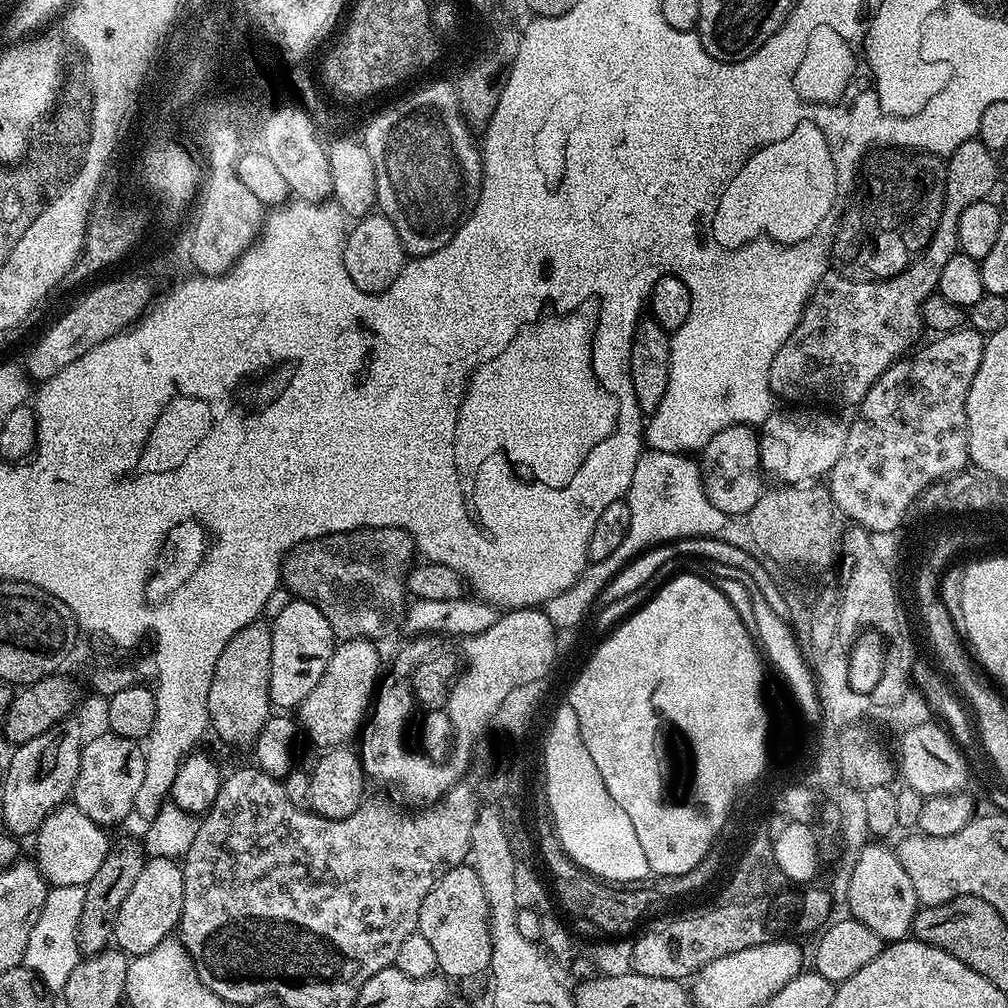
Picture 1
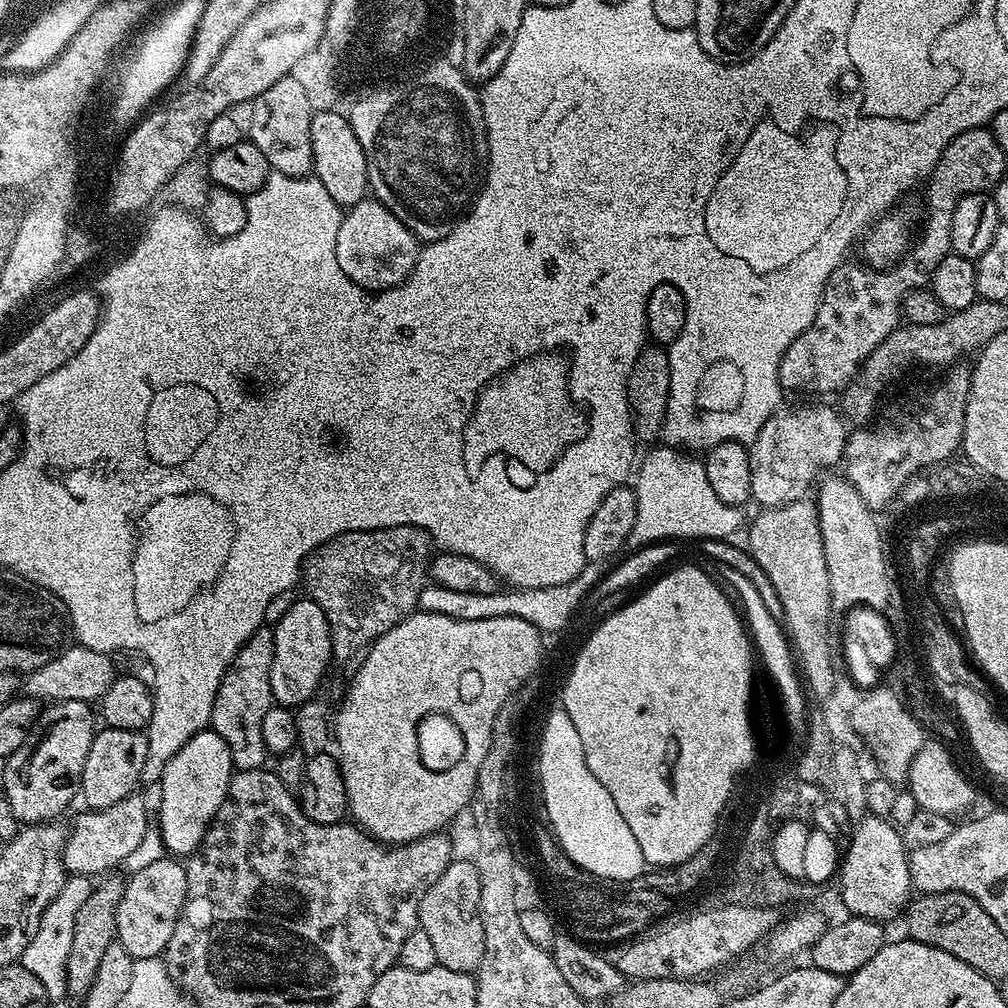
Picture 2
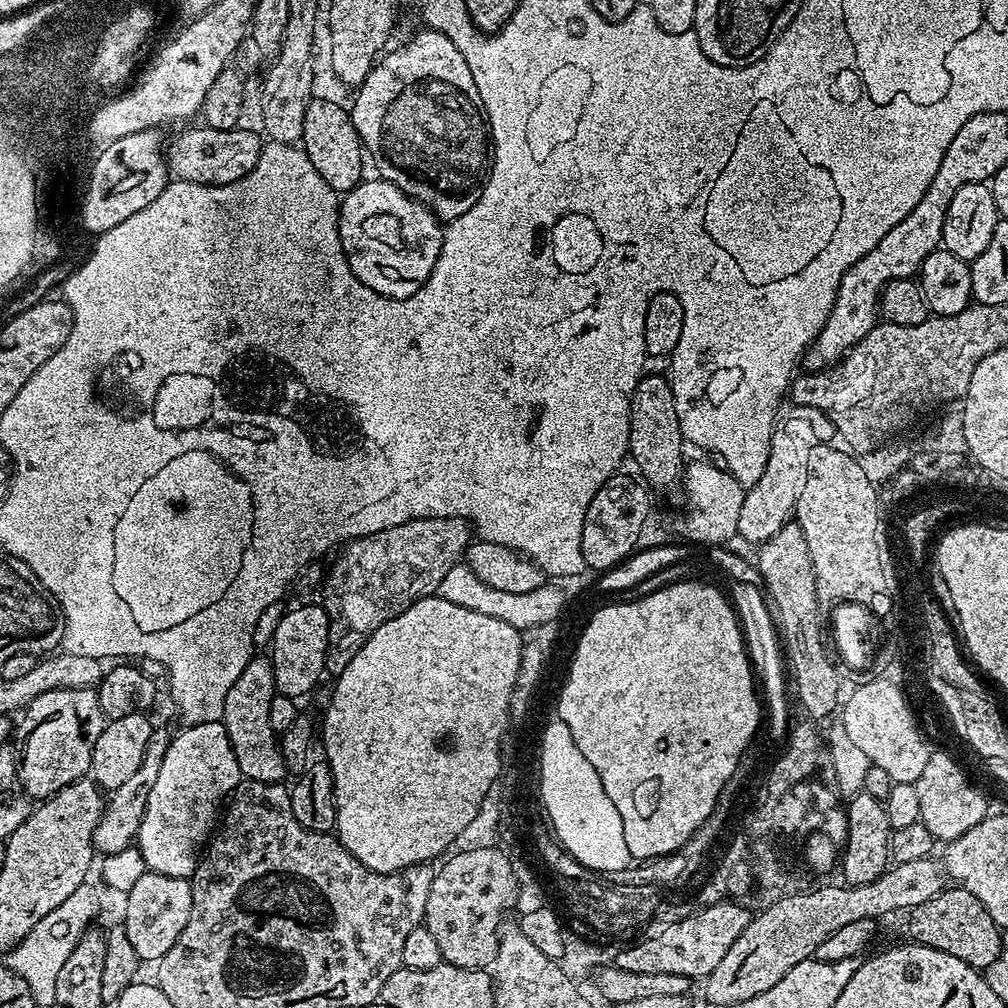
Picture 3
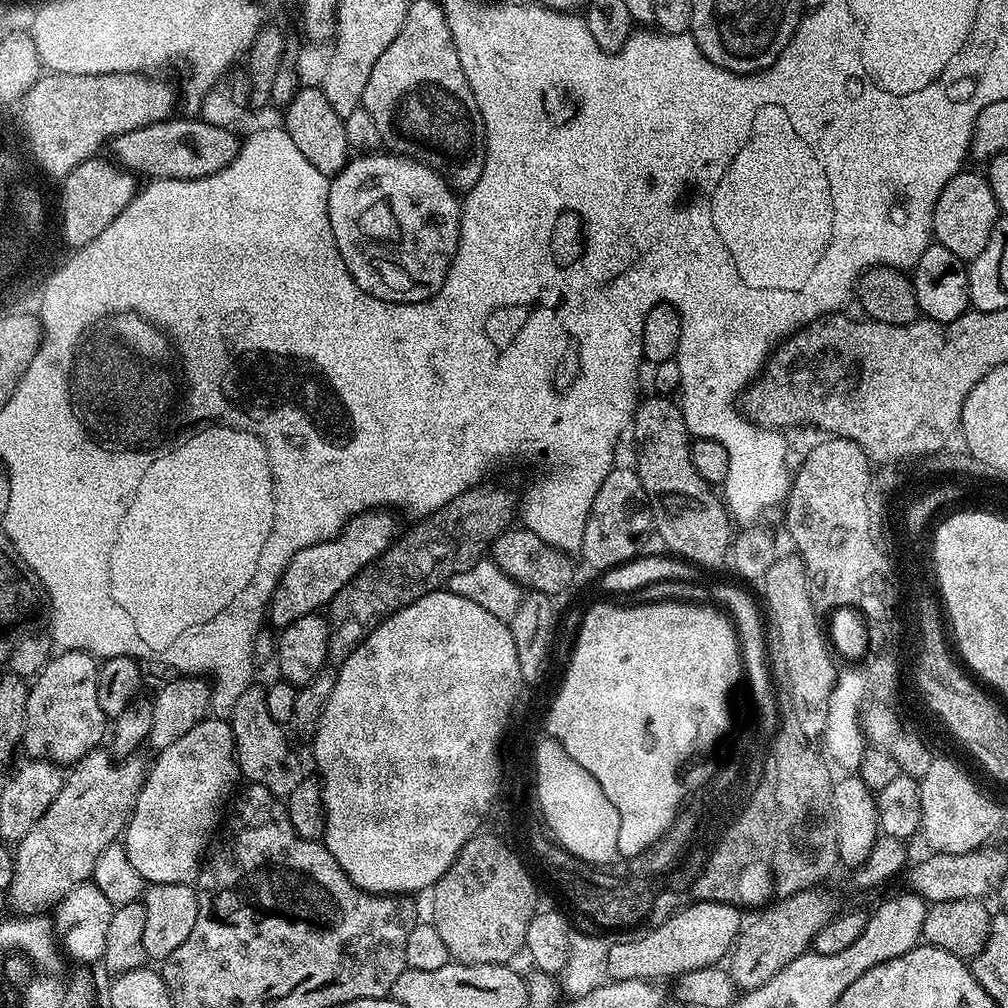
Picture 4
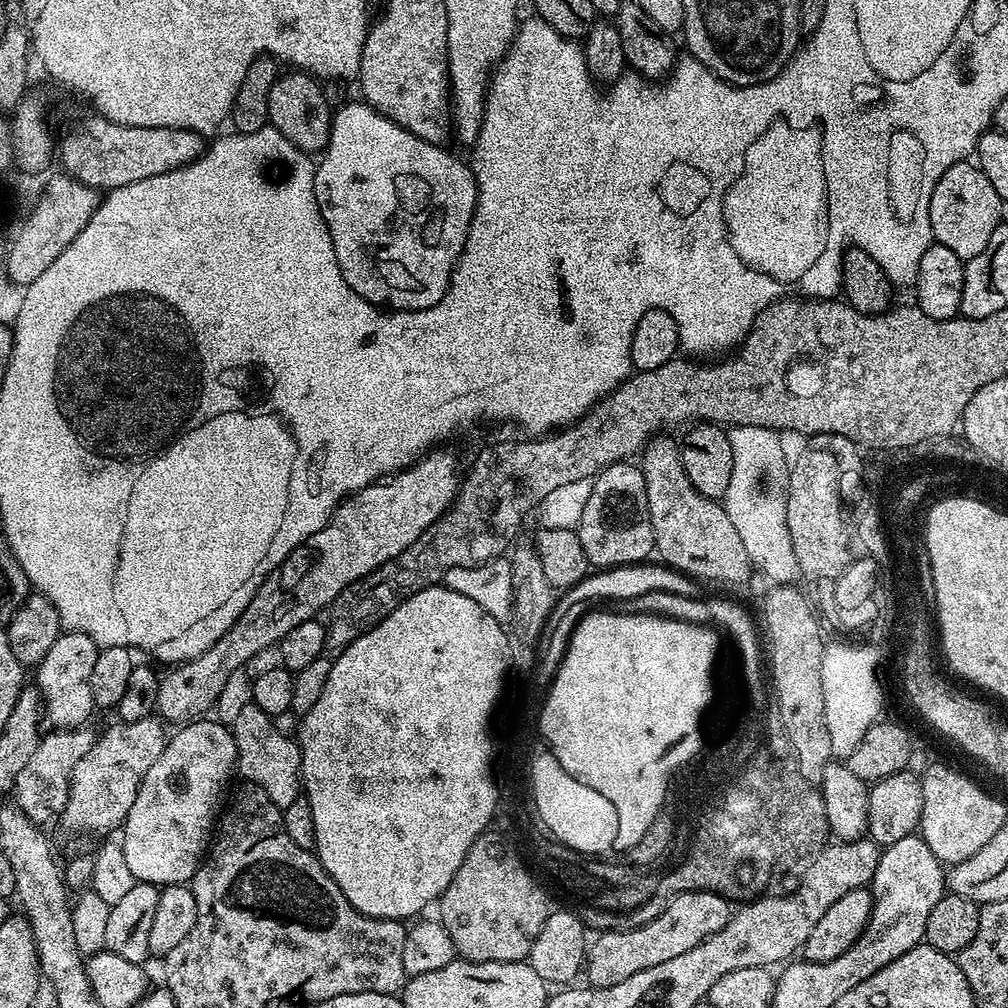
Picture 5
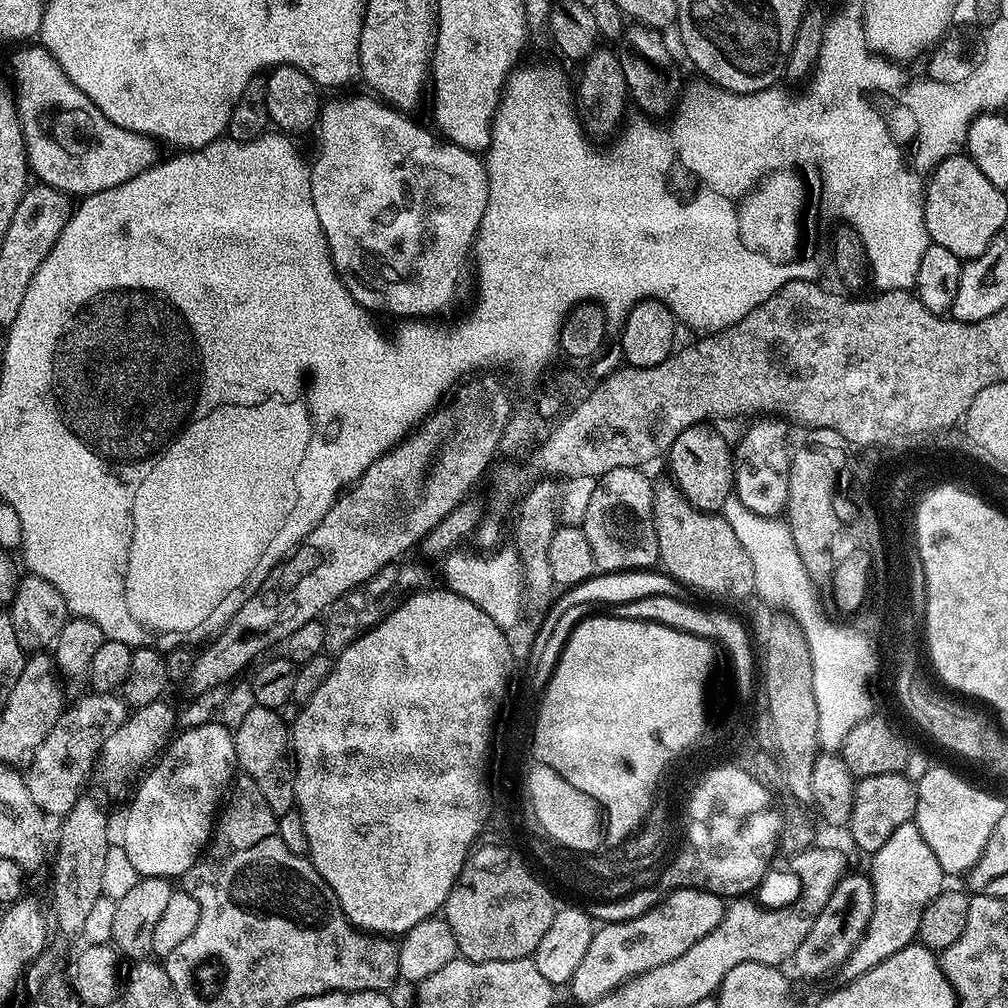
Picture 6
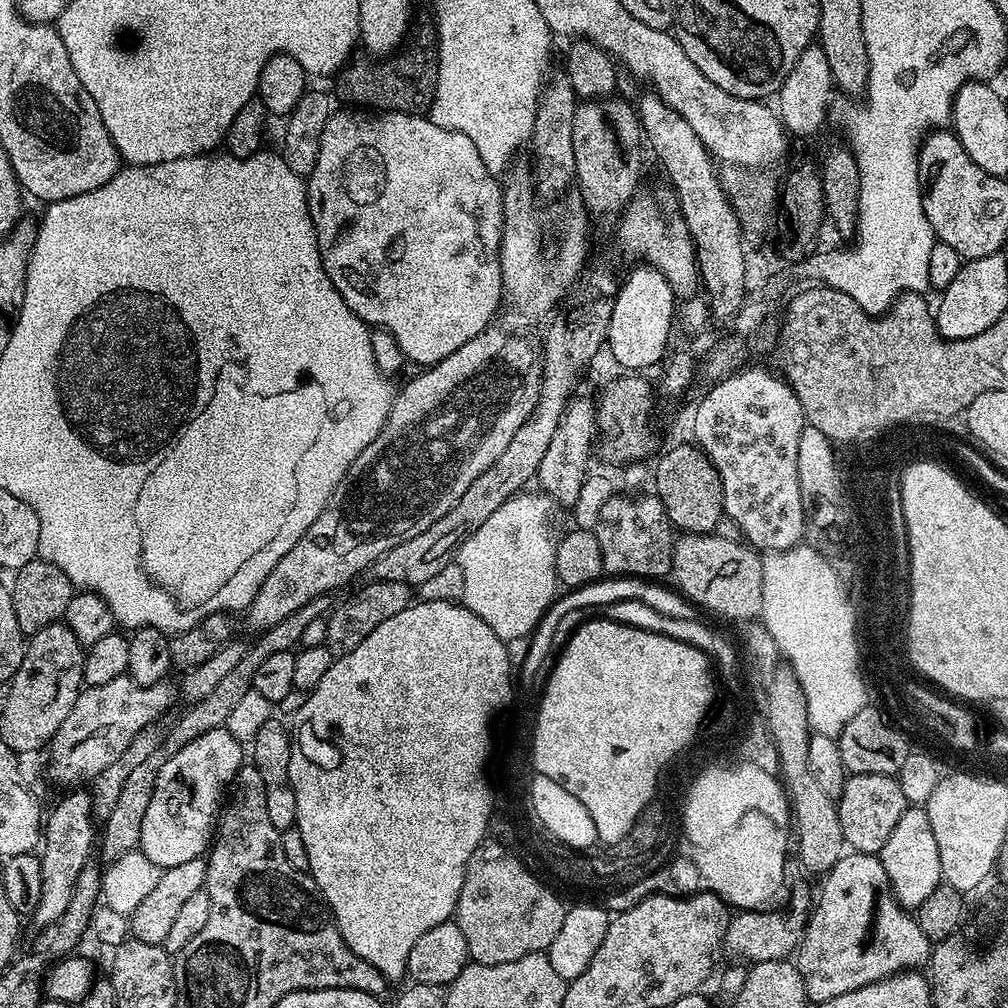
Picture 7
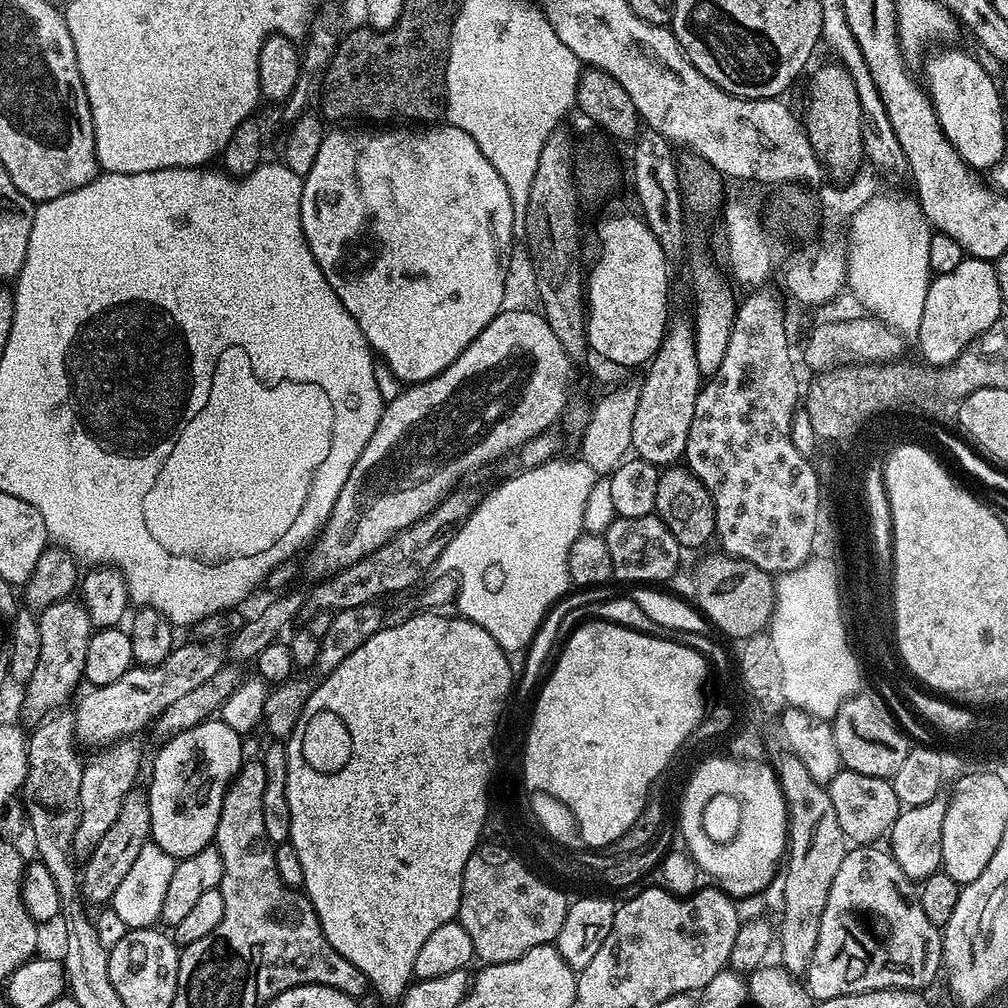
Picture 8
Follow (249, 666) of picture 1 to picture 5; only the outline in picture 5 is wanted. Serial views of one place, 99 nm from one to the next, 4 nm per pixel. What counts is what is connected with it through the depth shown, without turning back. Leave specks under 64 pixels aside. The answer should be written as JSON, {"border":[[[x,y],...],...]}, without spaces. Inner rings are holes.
{"border":[[[255,703],[248,704],[230,725],[236,743],[236,765],[239,775],[248,779],[253,788],[260,788],[281,810],[288,808],[290,802],[301,799],[302,781],[300,779],[300,746],[279,728],[277,721],[268,716]]]}

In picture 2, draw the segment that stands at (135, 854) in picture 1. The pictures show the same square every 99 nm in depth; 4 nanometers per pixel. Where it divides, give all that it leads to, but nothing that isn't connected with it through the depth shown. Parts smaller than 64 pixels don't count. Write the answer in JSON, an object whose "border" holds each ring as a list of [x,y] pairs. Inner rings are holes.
{"border":[[[116,875],[101,879],[101,884],[93,887],[90,898],[86,898],[86,906],[82,906],[82,910],[78,910],[78,918],[74,918],[74,939],[70,942],[70,958],[66,958],[66,992],[69,997],[83,998],[87,994],[106,949],[117,943],[118,902],[124,893],[126,880],[123,875]]]}

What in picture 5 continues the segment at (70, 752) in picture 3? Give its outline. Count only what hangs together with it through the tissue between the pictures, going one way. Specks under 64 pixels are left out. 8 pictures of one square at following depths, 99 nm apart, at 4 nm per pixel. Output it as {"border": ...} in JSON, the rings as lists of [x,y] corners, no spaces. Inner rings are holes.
{"border":[[[61,631],[54,646],[50,647],[46,656],[42,658],[40,664],[34,668],[36,680],[35,687],[39,688],[40,695],[44,698],[44,707],[46,709],[47,723],[52,723],[53,729],[76,729],[87,725],[88,719],[94,713],[94,705],[92,702],[92,691],[90,690],[90,674],[94,670],[94,662],[98,662],[98,654],[100,648],[94,642],[94,638],[90,638],[81,632]]]}

